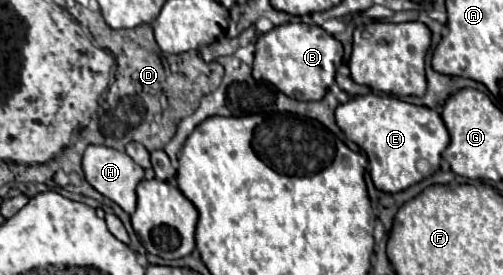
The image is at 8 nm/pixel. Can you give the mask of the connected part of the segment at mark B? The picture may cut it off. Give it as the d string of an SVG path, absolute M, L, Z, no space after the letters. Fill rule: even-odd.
M285 23L273 27L269 33L263 33L257 39L253 77L275 85L281 93L293 99L319 101L335 81L335 73L341 61L343 45L325 29L305 23Z

